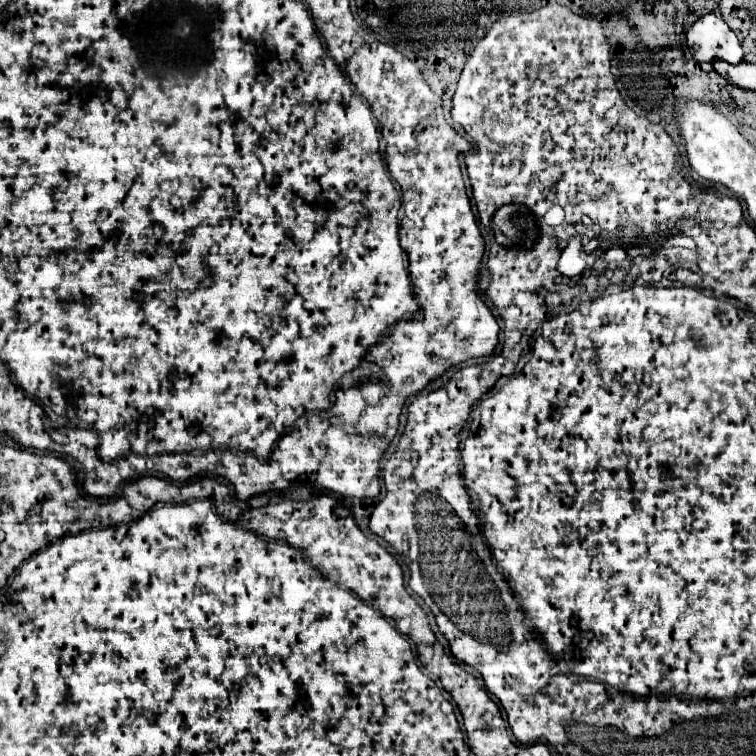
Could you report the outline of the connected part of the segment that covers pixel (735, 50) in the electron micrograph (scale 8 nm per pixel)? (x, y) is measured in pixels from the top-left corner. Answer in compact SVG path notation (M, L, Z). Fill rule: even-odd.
M707 14L699 18L691 28L685 32L687 46L693 52L697 62L715 62L725 60L729 64L743 62L743 48L737 40L735 32L715 14Z

